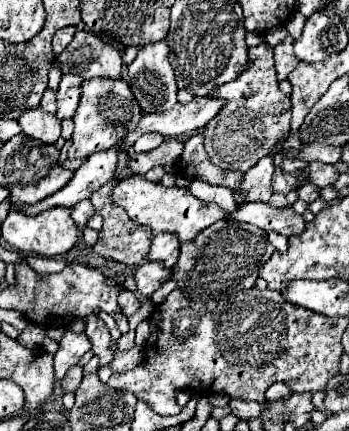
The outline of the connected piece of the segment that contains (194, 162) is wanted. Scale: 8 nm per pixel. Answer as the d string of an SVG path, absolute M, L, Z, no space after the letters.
M194 134L186 144L184 152L178 160L178 174L190 178L190 180L204 180L210 184L226 186L230 190L236 190L240 186L242 174L232 170L222 170L214 166L204 150L204 138L202 134Z

